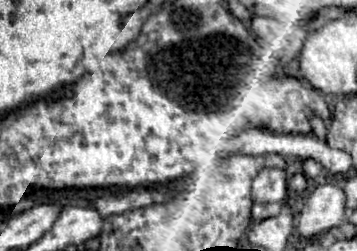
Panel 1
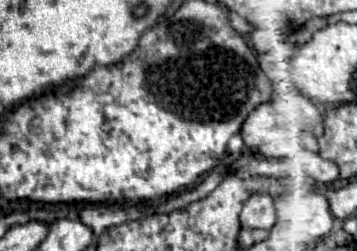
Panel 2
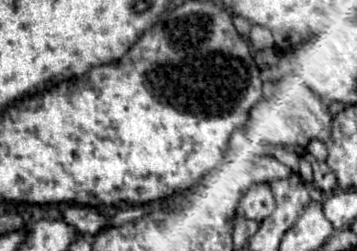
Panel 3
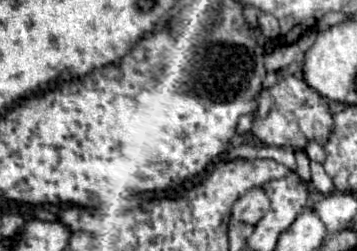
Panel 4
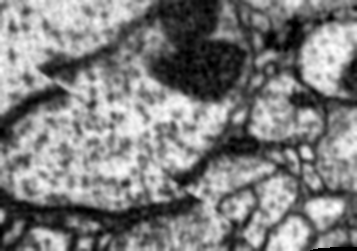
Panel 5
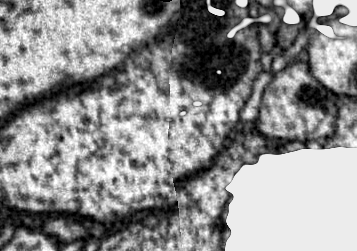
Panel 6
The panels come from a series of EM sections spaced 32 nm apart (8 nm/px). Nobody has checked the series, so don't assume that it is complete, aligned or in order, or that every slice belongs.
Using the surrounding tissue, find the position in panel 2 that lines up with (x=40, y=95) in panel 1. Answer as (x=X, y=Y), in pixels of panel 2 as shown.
(x=49, y=87)

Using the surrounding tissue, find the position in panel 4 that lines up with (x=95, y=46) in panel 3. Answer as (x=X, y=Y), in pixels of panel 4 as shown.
(x=97, y=46)

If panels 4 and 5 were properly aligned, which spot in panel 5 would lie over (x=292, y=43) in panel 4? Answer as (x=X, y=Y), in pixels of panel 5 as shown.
(x=282, y=41)

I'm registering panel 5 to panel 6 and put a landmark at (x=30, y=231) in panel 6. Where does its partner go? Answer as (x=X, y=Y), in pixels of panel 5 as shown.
(x=38, y=227)

